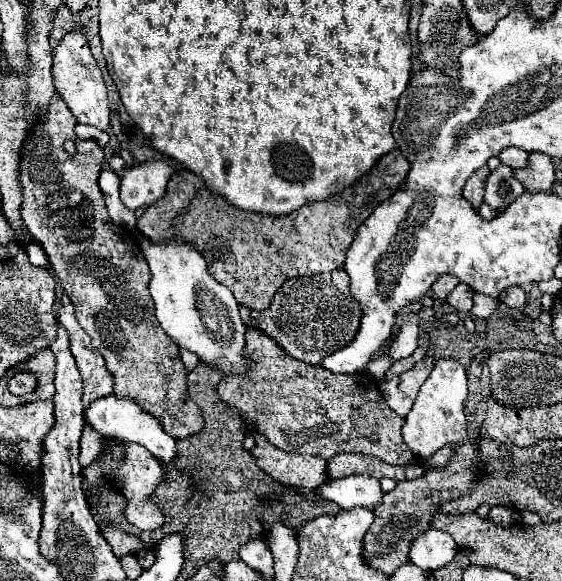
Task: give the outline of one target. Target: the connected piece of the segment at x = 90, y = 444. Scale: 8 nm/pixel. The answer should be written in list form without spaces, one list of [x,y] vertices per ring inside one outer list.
[[[88,424],[84,426],[84,432],[82,432],[82,438],[80,438],[80,466],[86,468],[94,462],[94,458],[98,456],[98,450],[102,452],[102,436],[100,436],[100,448],[98,448],[98,436]]]

